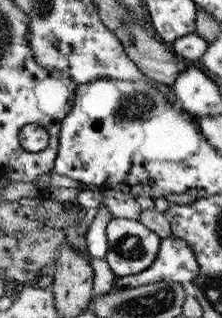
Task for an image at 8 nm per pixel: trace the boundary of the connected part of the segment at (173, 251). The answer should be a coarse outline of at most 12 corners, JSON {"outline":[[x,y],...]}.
{"outline":[[161,240],[152,265],[115,276],[112,289],[158,281],[191,284],[200,274],[192,247]]}

